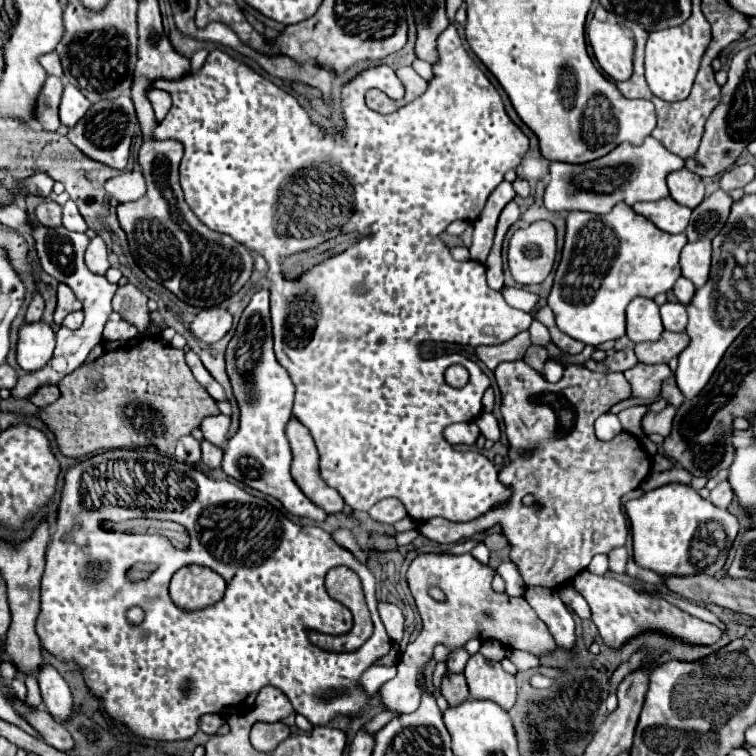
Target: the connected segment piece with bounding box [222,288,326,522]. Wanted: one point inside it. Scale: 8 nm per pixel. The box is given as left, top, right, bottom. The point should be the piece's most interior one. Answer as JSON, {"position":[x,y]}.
{"position":[259,455]}

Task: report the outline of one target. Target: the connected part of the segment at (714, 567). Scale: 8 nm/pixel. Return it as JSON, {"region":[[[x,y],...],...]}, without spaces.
{"region":[[[666,484],[624,504],[632,524],[634,562],[662,576],[716,576],[738,534],[738,520],[686,484]]]}

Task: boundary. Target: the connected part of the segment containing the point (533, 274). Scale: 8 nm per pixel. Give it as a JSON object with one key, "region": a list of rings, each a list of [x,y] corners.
{"region":[[[540,220],[516,230],[508,246],[508,268],[518,284],[540,284],[556,260],[556,228]]]}

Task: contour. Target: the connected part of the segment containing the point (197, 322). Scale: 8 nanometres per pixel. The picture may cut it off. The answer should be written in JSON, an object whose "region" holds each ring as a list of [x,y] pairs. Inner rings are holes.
{"region":[[[206,308],[190,324],[194,336],[206,344],[218,342],[232,328],[232,314],[224,308]]]}

